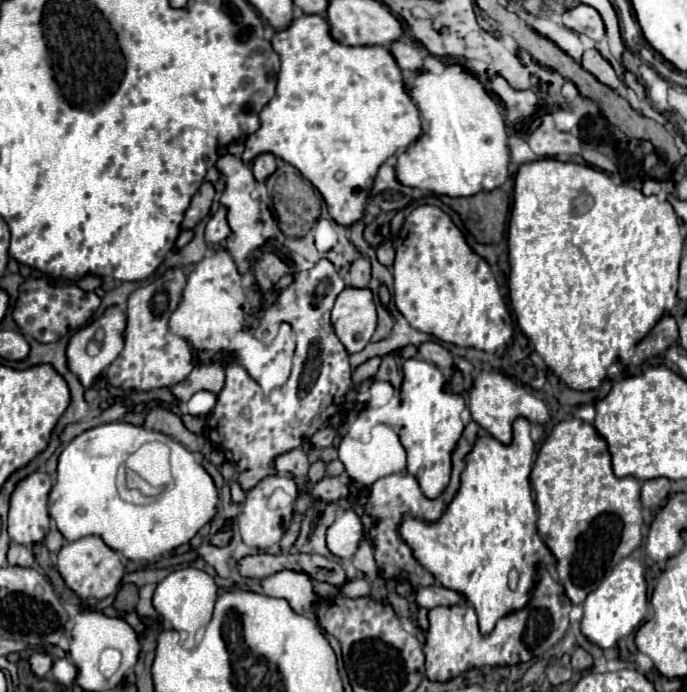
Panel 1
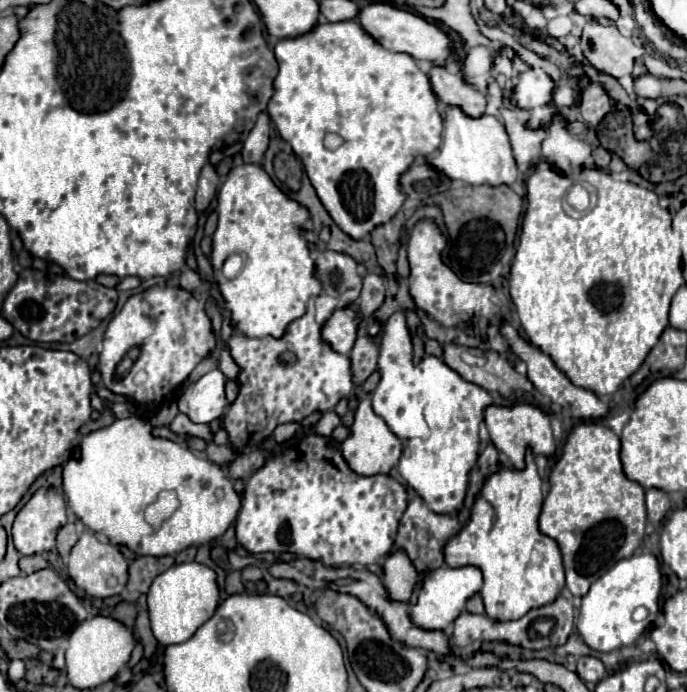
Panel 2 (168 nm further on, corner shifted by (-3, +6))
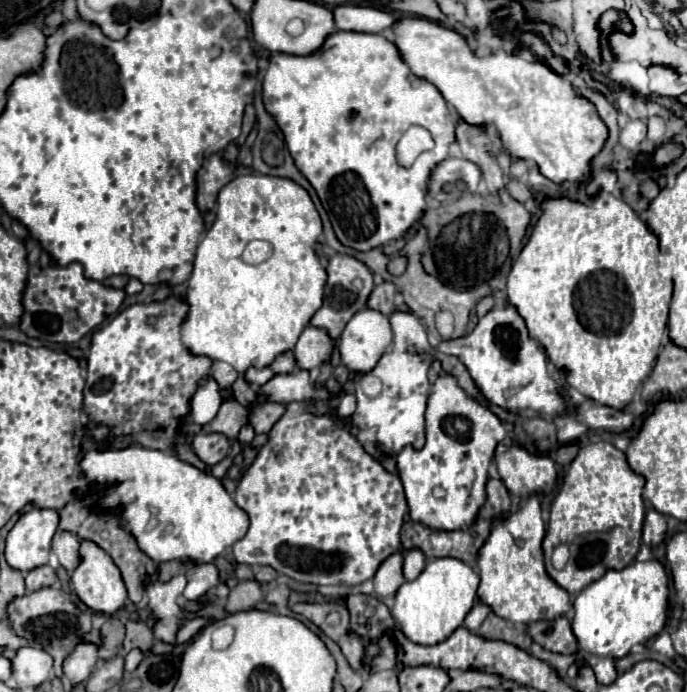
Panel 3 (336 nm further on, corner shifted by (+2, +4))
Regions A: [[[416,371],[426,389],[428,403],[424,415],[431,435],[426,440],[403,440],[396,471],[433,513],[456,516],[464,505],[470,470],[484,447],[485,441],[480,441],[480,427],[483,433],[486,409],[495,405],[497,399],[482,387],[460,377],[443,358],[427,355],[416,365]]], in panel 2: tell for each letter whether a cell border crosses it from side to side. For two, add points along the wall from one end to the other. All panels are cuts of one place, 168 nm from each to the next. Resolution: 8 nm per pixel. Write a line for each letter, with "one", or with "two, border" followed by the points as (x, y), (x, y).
A: one

